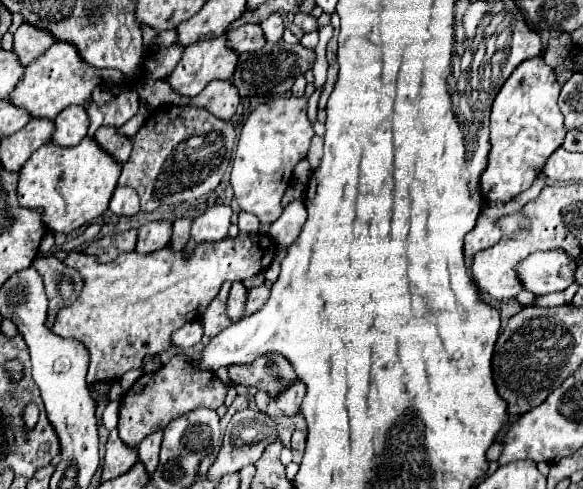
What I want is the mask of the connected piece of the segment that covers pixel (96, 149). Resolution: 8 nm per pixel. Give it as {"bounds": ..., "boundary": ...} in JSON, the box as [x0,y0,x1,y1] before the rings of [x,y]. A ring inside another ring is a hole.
{"bounds":[17,136,121,234],"boundary":[[[91,136],[83,138],[75,146],[57,146],[49,142],[35,150],[19,170],[17,196],[21,206],[43,210],[43,222],[47,228],[69,234],[83,224],[91,224],[109,208],[119,176],[121,162],[117,162]]]}

